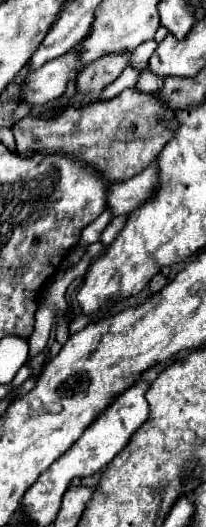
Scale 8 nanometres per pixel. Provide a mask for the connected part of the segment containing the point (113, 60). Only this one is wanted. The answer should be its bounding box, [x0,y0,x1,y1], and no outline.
[77,50,131,96]

